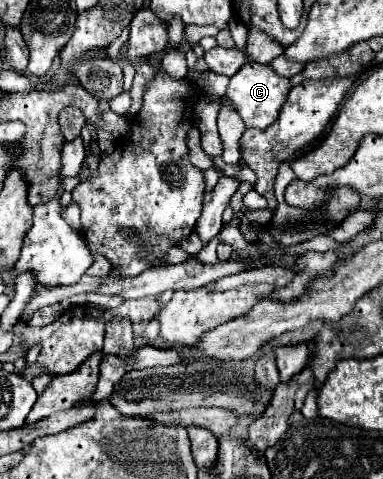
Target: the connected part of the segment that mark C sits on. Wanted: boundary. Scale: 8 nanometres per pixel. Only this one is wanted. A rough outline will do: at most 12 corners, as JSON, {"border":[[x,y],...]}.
{"border":[[244,64],[226,98],[246,128],[276,122],[290,80],[268,64]]}

